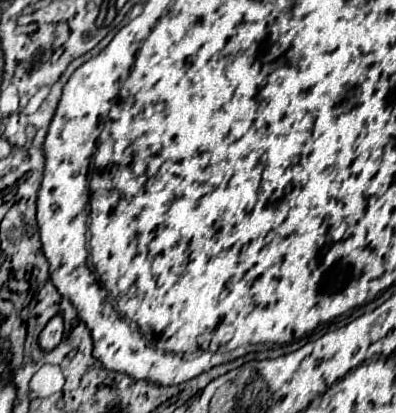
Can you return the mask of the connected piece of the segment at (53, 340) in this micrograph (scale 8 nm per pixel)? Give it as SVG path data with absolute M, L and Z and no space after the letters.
M56 315L52 321L48 321L48 325L42 329L42 347L50 349L56 347L62 341L62 333L64 333L64 325L62 325L62 317Z

